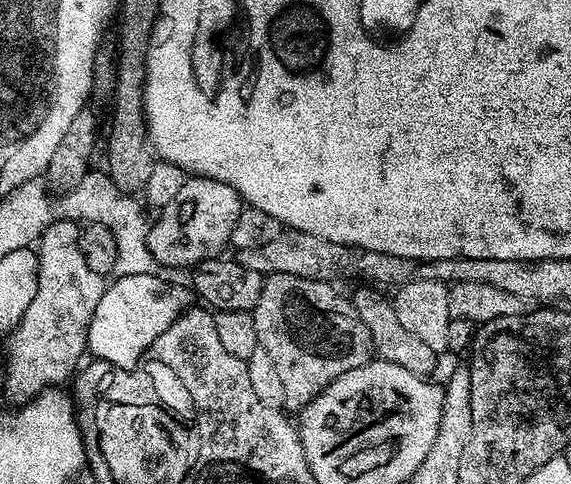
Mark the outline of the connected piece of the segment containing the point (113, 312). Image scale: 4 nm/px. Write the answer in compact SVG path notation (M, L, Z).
M160 274L117 275L105 287L102 298L98 302L98 310L94 310L94 318L88 327L88 352L95 359L105 360L119 368L132 368L144 356L144 351L155 343L158 334L162 334L162 330L170 327L179 318L181 312L193 303L193 293L187 287L184 288L179 288L176 284L168 285Z

